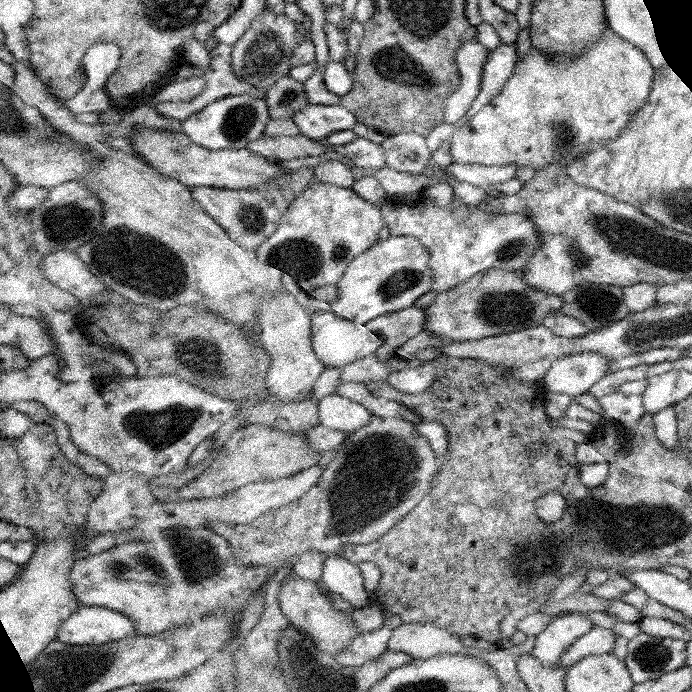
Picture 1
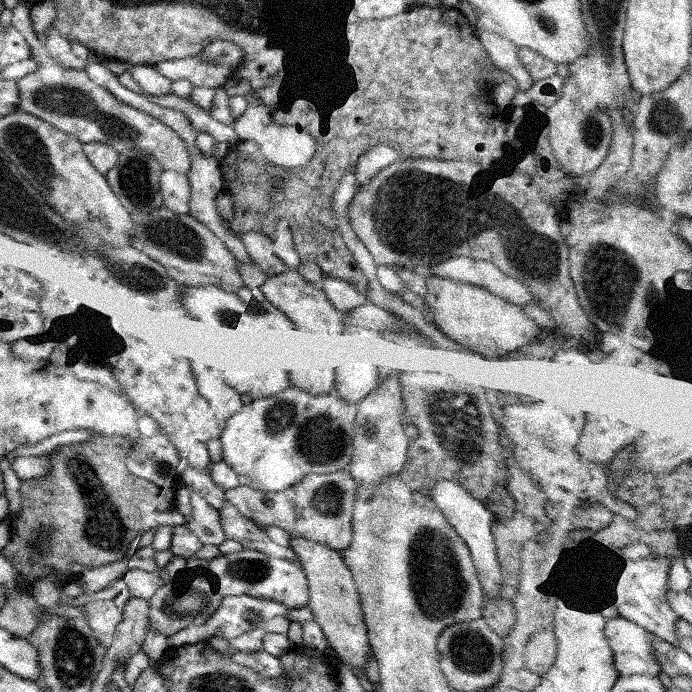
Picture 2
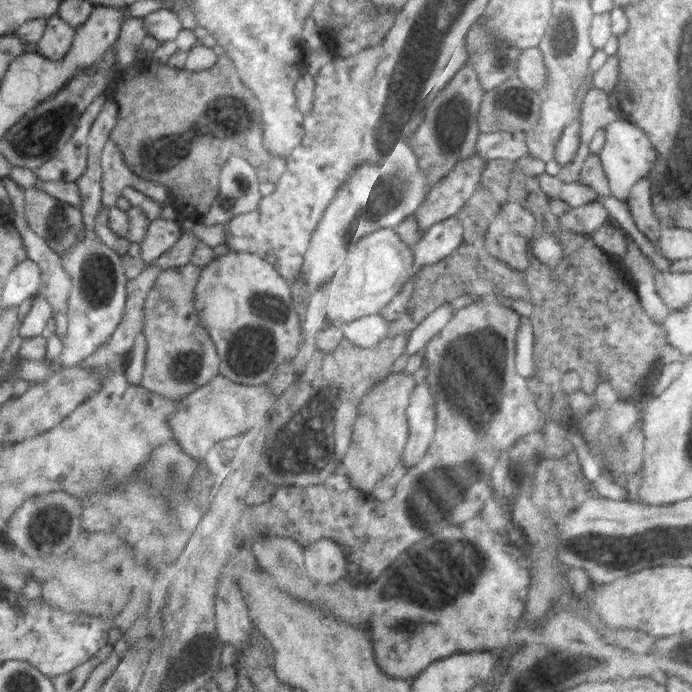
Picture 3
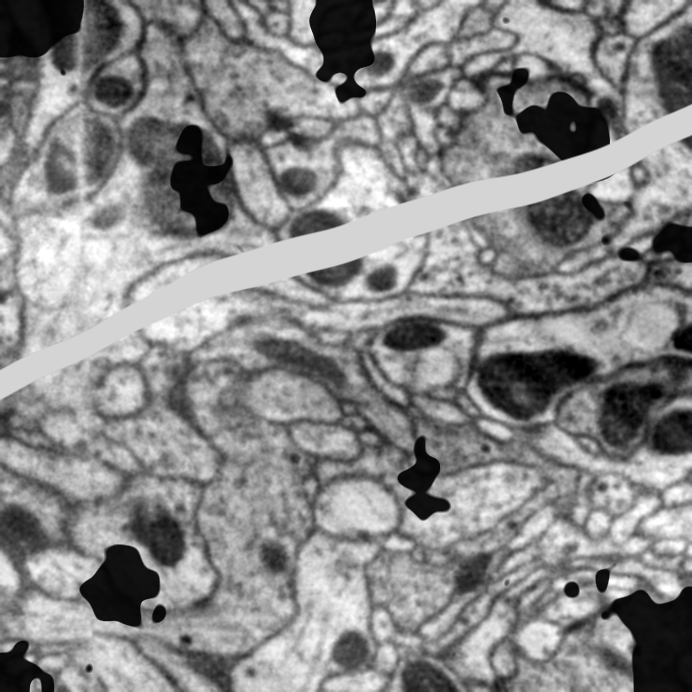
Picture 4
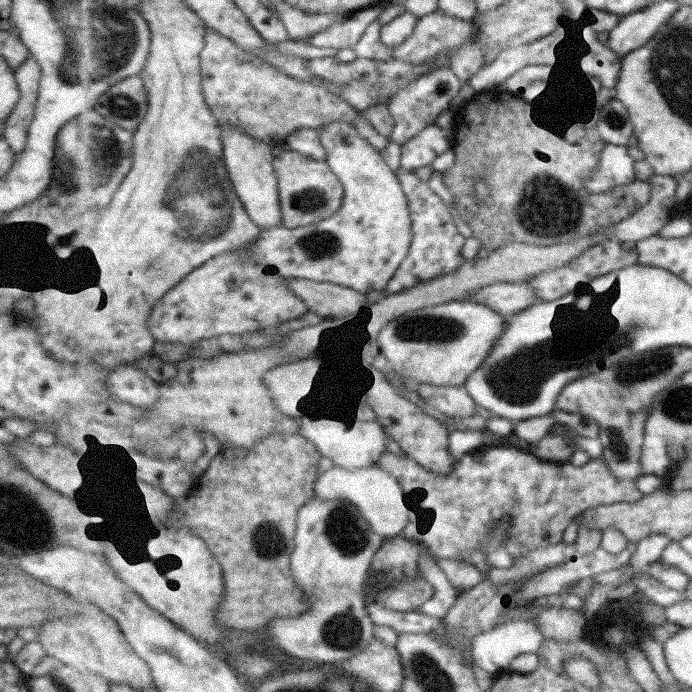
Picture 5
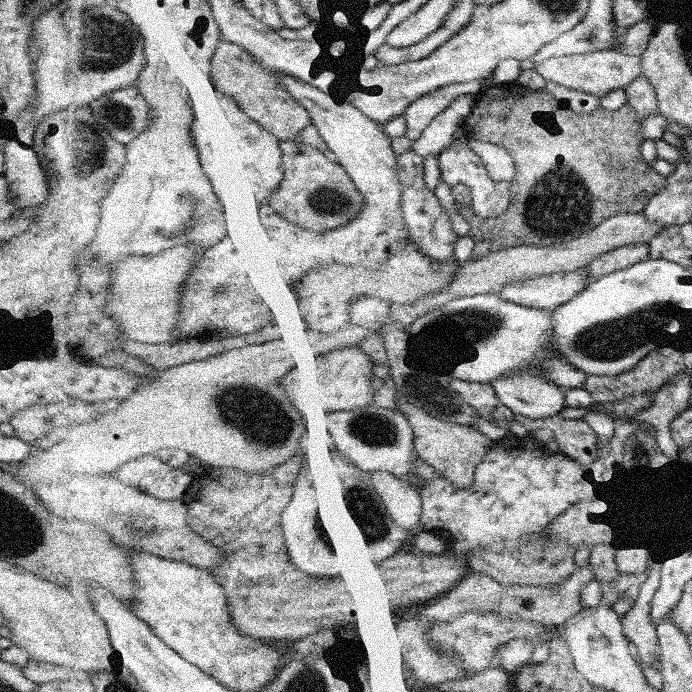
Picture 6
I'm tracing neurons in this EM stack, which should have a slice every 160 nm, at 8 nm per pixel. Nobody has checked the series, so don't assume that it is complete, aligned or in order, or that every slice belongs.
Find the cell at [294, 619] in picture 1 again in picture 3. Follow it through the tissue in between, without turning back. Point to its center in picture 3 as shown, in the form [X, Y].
[610, 538]

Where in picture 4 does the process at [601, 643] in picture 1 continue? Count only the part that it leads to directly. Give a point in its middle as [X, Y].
[470, 657]

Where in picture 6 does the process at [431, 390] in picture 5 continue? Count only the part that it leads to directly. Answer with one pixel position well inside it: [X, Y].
[481, 394]

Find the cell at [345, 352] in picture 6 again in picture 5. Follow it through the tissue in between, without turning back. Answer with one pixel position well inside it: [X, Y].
[301, 388]

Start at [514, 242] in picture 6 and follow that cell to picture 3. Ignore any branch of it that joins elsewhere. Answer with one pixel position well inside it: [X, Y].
[176, 126]

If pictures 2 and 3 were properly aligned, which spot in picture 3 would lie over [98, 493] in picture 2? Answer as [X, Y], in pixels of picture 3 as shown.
[191, 138]

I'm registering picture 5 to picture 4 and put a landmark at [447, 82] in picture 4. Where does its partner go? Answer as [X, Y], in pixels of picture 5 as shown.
[455, 100]

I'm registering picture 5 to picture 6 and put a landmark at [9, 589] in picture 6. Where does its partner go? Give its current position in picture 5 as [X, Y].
[20, 585]

